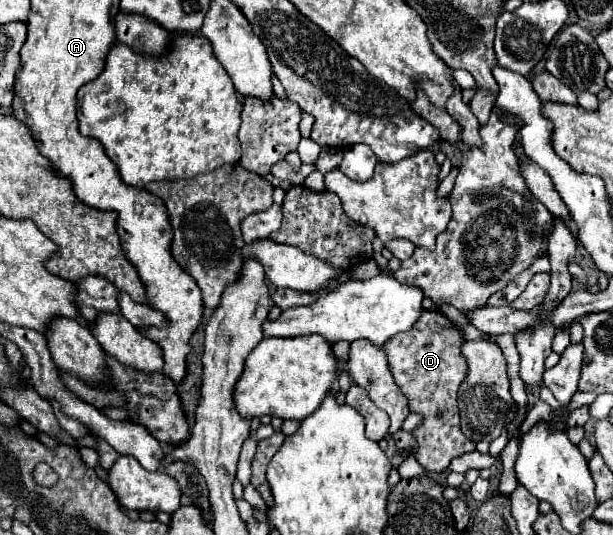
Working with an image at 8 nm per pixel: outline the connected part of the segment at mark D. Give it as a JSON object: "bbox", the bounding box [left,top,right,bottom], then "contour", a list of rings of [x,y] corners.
{"bbox":[382,311,476,471],"contour":[[[424,311],[414,327],[402,335],[388,339],[382,349],[388,357],[390,373],[406,395],[410,411],[424,417],[422,425],[414,431],[416,437],[416,461],[428,471],[444,471],[450,461],[462,453],[470,453],[476,445],[460,431],[456,393],[466,377],[466,359],[460,353],[464,337],[440,311]]]}

